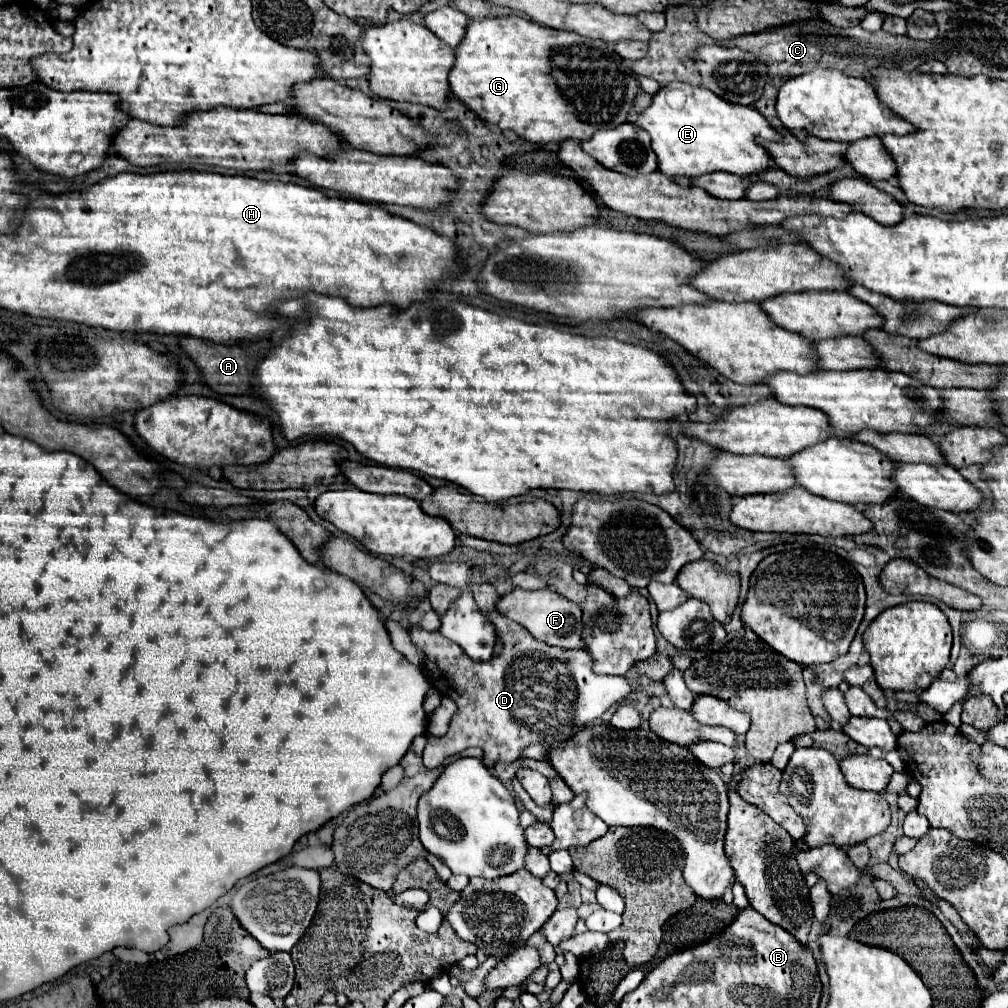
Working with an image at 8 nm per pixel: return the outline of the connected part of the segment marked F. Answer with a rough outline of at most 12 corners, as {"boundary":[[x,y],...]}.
{"boundary":[[513,588],[497,610],[531,636],[583,648],[581,608],[549,588]]}

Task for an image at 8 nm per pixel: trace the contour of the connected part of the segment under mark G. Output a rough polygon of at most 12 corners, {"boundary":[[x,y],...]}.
{"boundary":[[471,20],[451,92],[547,144],[627,122],[613,44]]}

